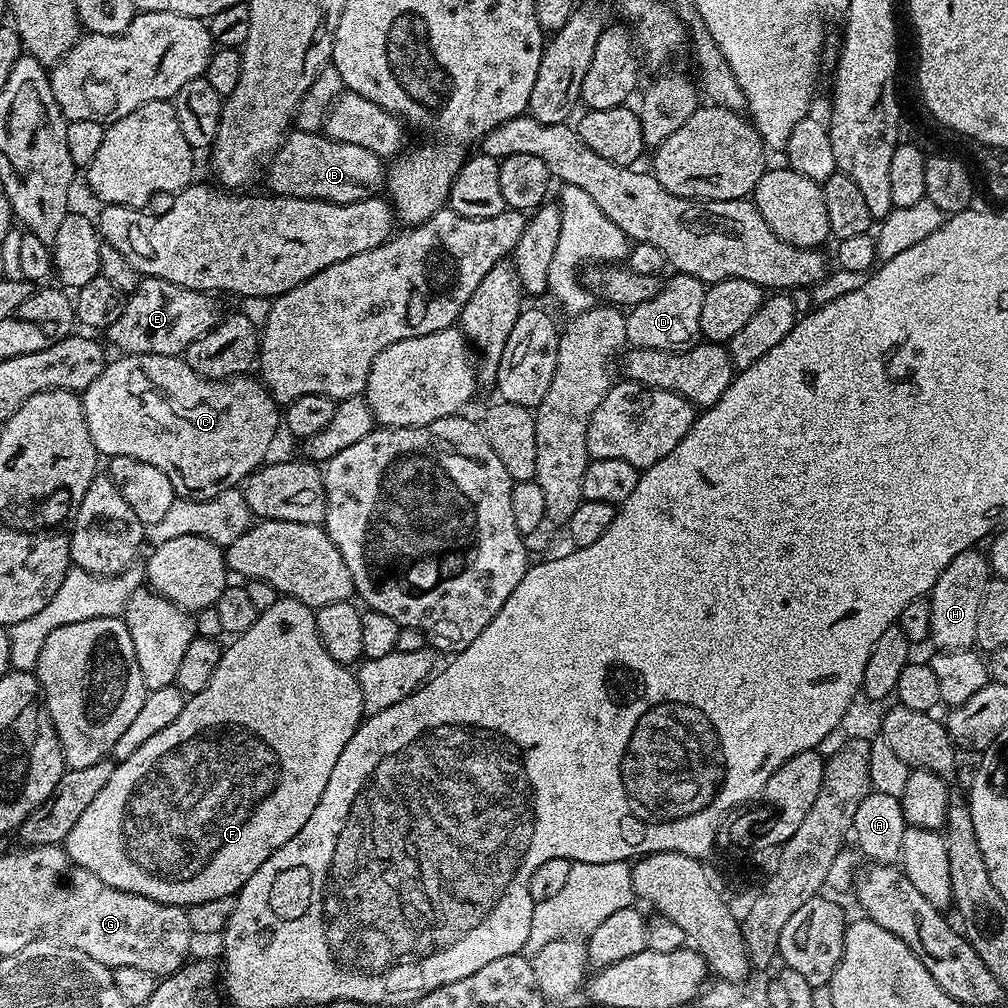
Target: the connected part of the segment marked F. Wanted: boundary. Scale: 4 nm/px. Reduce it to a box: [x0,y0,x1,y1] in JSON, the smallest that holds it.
[62,598,366,906]

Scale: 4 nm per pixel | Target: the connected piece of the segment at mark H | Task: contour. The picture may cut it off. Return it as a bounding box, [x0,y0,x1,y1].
[930,550,990,652]

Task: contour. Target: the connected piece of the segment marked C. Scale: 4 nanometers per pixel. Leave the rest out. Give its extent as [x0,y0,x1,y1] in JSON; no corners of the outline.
[82,354,282,500]

